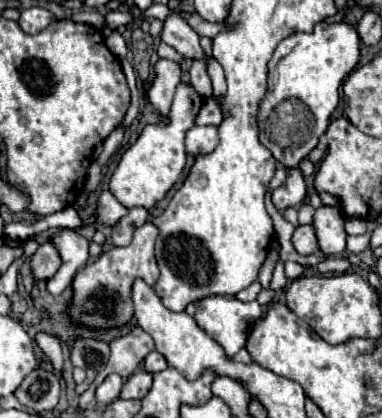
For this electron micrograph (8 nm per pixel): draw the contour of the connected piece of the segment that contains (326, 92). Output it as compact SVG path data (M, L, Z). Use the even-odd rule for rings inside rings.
M321 22L315 26L315 30L311 34L303 34L303 32L297 32L289 38L285 38L271 62L269 62L269 88L267 88L267 96L259 108L259 134L261 134L261 140L269 138L271 142L279 144L281 148L269 148L271 154L275 156L277 162L289 166L289 176L285 180L283 186L275 188L273 190L273 206L283 212L285 208L289 206L295 206L295 204L301 204L307 196L307 190L305 190L305 180L303 180L303 174L301 170L297 168L299 162L303 158L309 156L309 152L317 146L319 138L325 134L327 126L329 126L329 116L331 112L335 110L337 102L339 102L339 86L343 84L343 80L349 76L349 72L357 66L359 62L359 46L361 46L361 40L359 40L359 34L357 30L349 24L349 22L335 22L335 24L327 24L327 22ZM283 148L291 148L291 154L283 154Z

